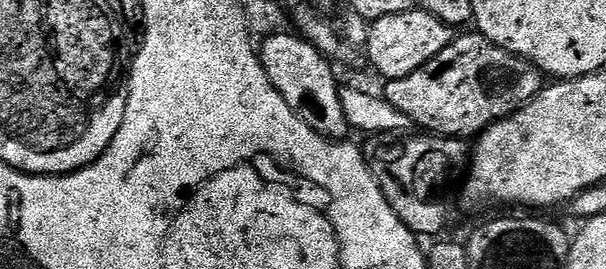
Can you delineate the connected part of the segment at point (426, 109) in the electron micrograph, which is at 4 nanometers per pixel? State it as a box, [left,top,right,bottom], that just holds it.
[382,30,546,138]

